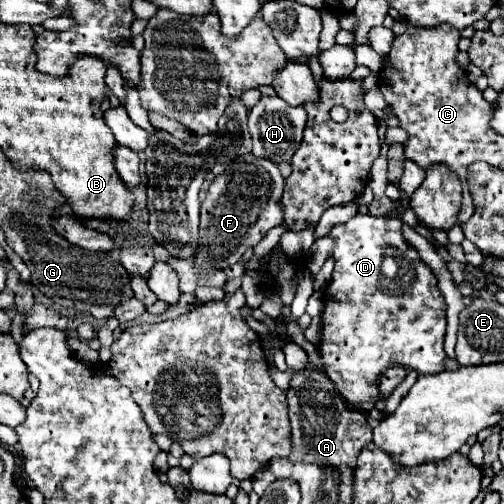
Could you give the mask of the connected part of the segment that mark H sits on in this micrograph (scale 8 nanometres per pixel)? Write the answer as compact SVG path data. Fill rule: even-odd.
M278 96L260 98L258 104L248 114L248 126L250 126L250 134L252 134L252 142L254 142L252 154L256 154L260 158L268 158L270 162L276 162L276 164L290 160L302 142L306 118L308 118L308 114L306 114L304 106L302 108L300 106L288 106Z

